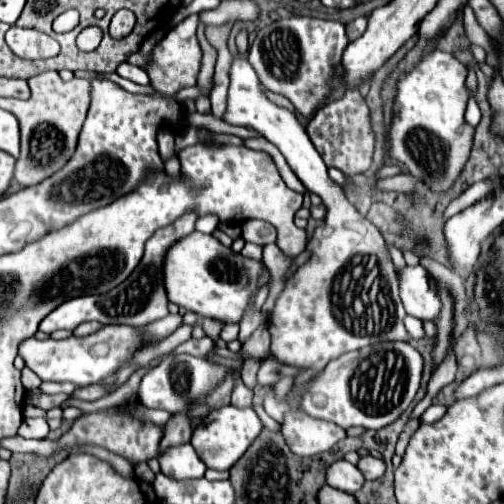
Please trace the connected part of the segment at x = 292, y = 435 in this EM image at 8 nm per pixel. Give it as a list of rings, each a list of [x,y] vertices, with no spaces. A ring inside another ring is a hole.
[[[288,413],[282,425],[282,435],[294,455],[312,457],[332,449],[346,439],[346,431],[334,423],[310,419],[304,413]]]

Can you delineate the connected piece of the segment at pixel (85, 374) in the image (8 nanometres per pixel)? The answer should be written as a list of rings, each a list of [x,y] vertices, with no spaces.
[[[168,315],[160,321],[148,323],[144,327],[128,327],[128,325],[104,325],[96,333],[88,337],[68,337],[62,341],[44,339],[38,341],[36,337],[24,339],[20,343],[18,355],[26,361],[26,365],[42,379],[42,381],[56,381],[56,383],[74,383],[76,387],[86,387],[104,381],[106,377],[114,375],[120,367],[124,367],[134,353],[148,345],[148,341],[160,341],[176,331],[182,323],[180,315]]]

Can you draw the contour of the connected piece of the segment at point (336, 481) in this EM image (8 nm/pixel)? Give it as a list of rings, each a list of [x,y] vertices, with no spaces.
[[[336,461],[326,471],[326,483],[334,489],[340,489],[344,493],[356,493],[364,487],[364,475],[360,475],[360,469],[348,461]]]

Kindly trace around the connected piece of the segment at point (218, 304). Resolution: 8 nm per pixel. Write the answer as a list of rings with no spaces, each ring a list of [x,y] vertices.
[[[194,231],[178,241],[164,261],[164,283],[168,299],[200,317],[220,319],[220,323],[240,323],[250,297],[258,291],[258,281],[266,273],[264,261],[254,261],[232,253],[212,235]]]

